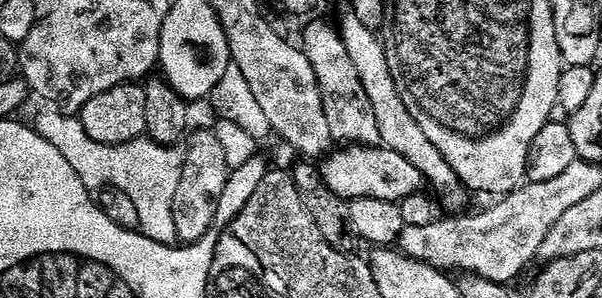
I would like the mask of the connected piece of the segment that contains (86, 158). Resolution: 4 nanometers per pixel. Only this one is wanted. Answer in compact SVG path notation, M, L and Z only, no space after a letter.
M44 110L34 121L36 133L50 146L58 146L62 158L74 166L74 174L90 190L117 188L122 194L130 194L135 208L138 209L139 231L159 244L175 245L178 241L178 226L174 226L174 194L182 182L184 152L179 147L167 148L158 142L141 138L125 144L103 144L94 142L86 134L78 118L55 110Z

